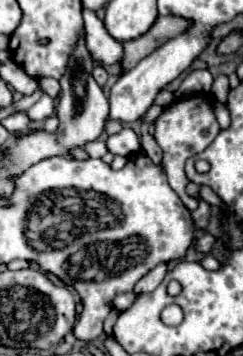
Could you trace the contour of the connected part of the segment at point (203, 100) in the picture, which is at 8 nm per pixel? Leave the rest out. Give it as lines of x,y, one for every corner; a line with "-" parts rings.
196,94
196,96
184,98
184,100
176,100
172,106
164,108
164,112
158,116
154,126
156,126
154,138
156,138
158,146
164,152
166,176
168,176
170,186
190,210
196,210
198,202
200,202
200,196
194,198
186,192
186,186
190,184
190,180
184,172
184,164
190,156
202,152
204,148
208,148
208,144
212,144
216,134
220,134
220,124
214,116
214,96
212,94

